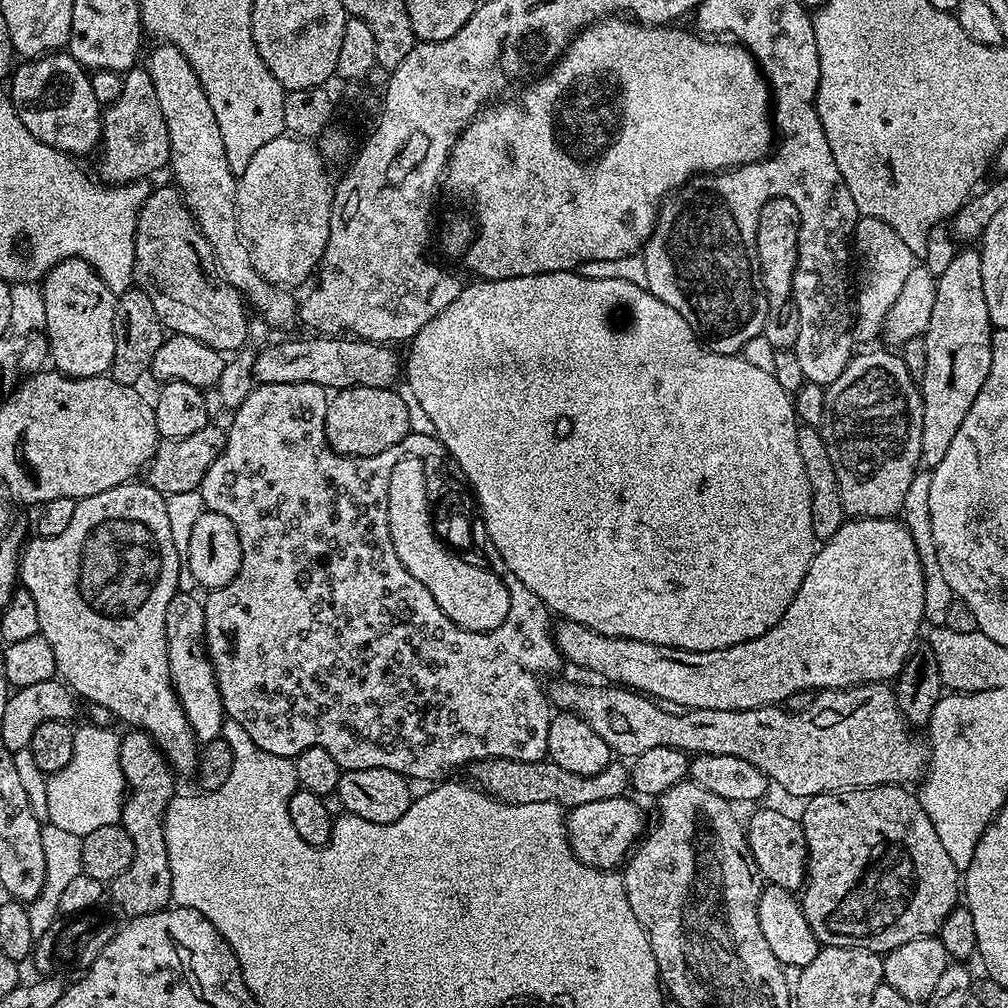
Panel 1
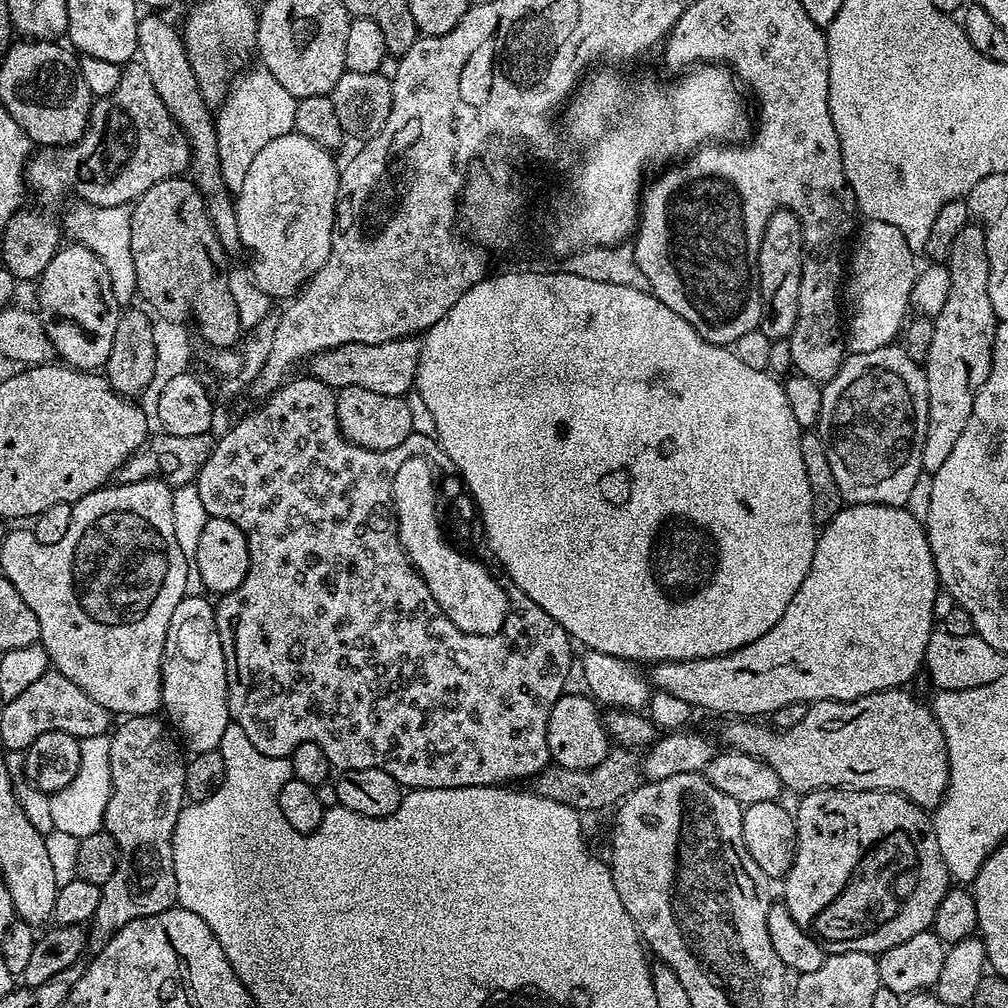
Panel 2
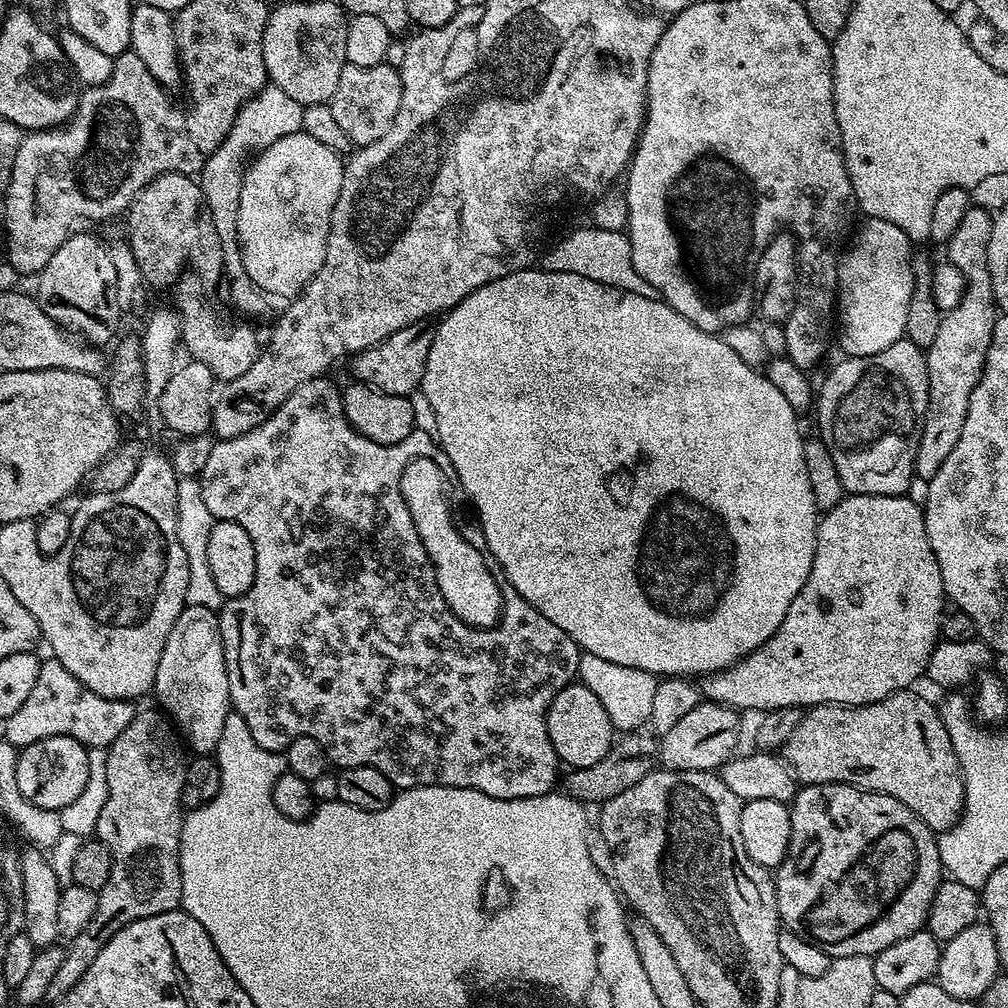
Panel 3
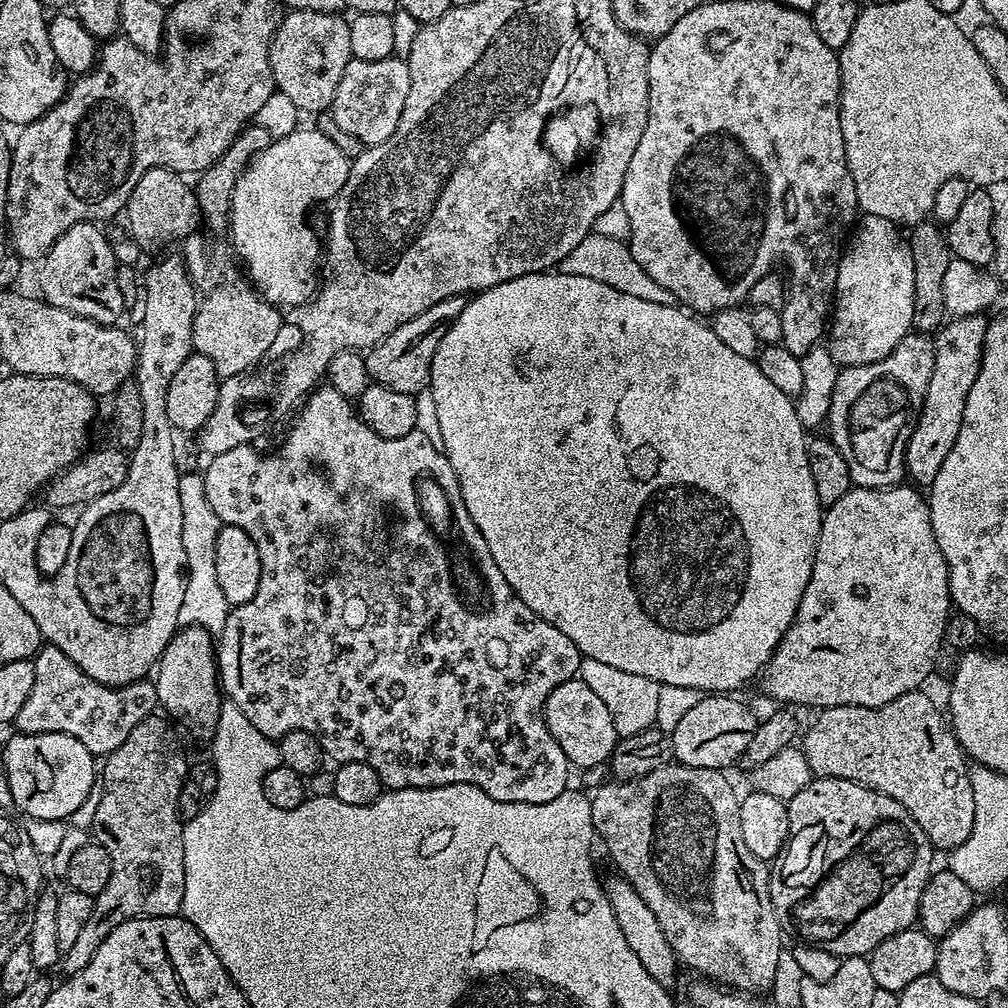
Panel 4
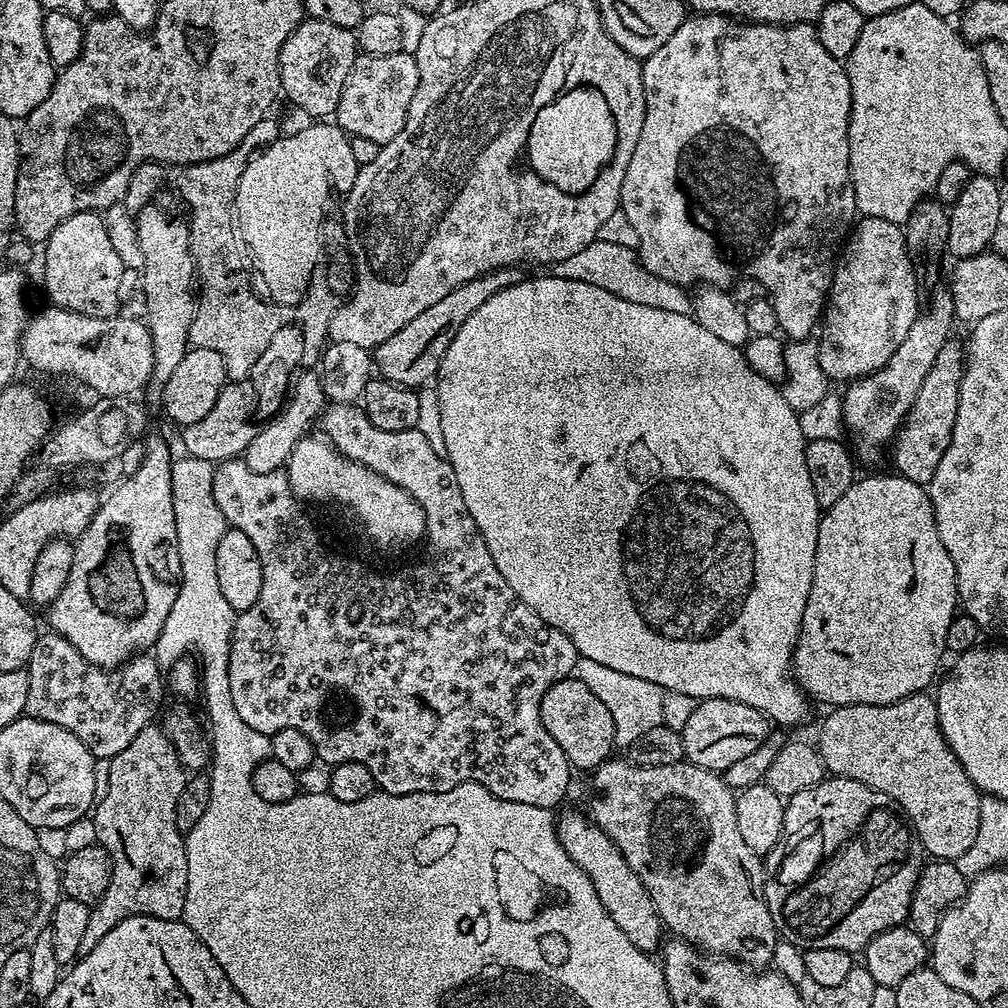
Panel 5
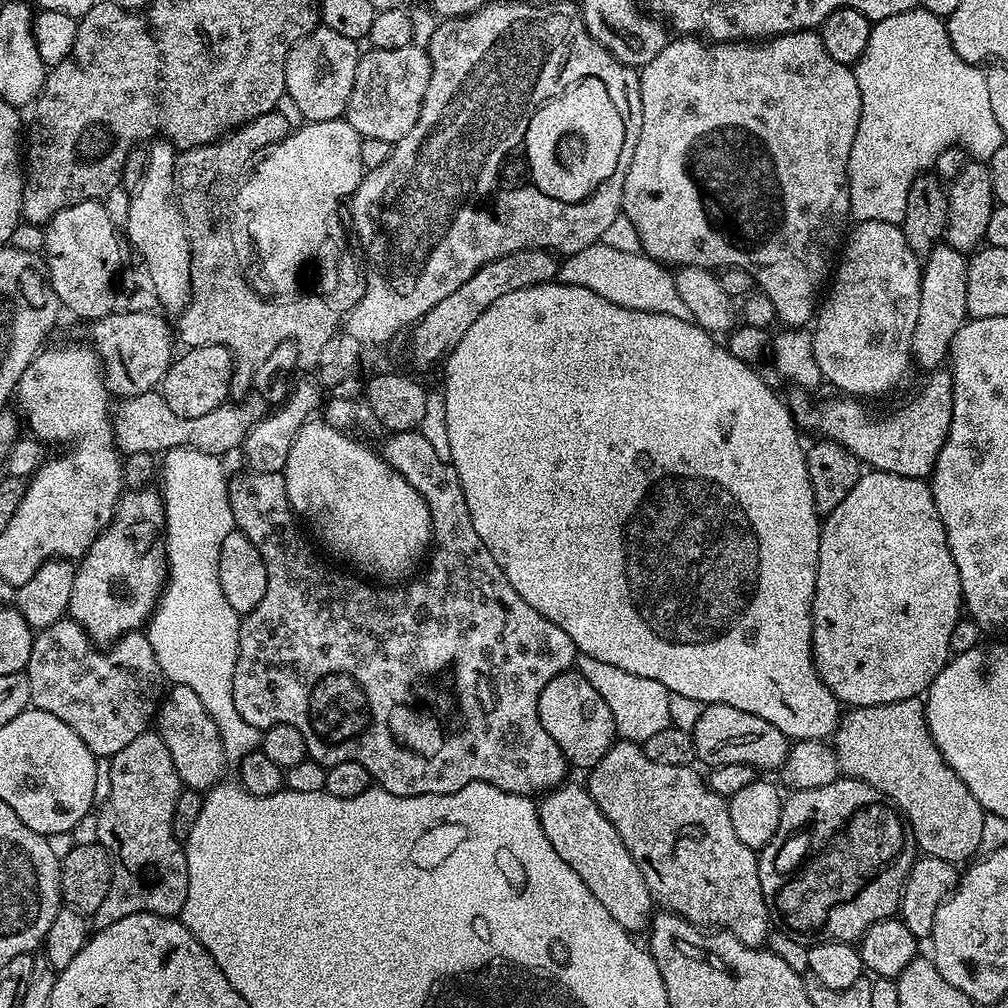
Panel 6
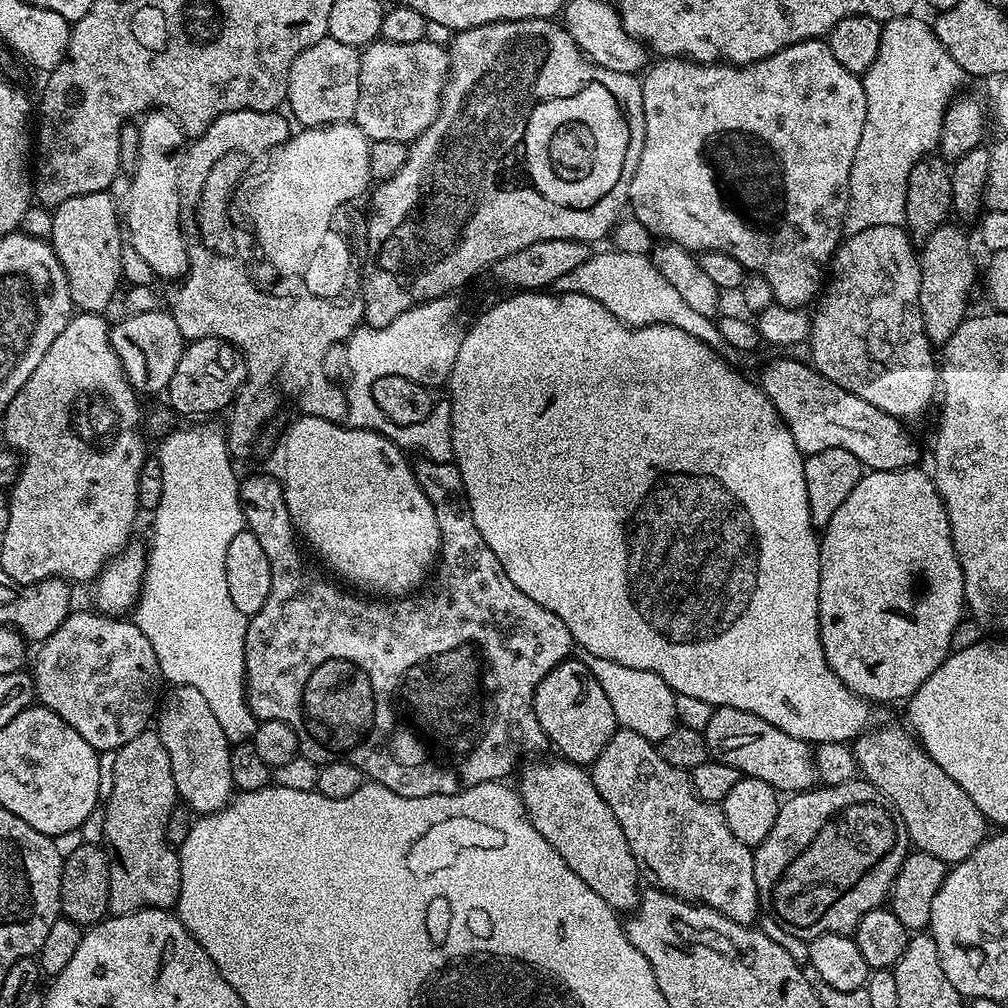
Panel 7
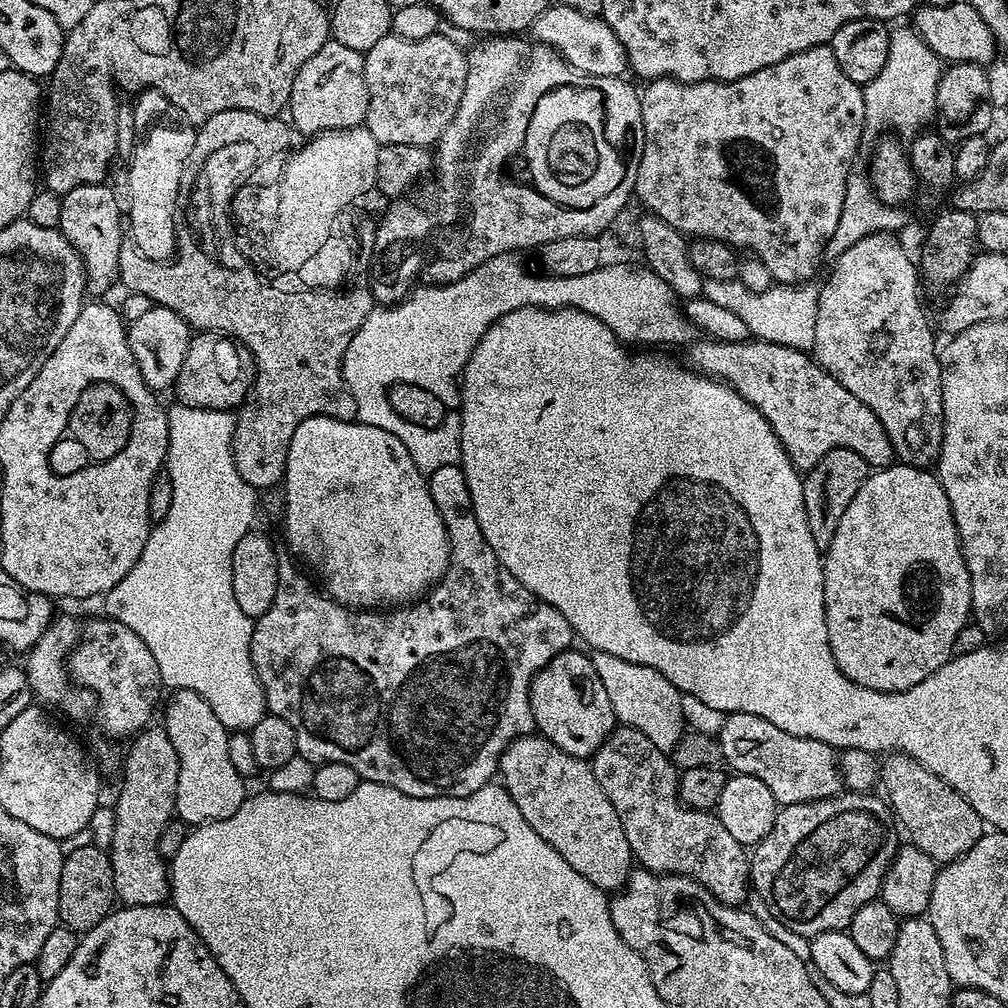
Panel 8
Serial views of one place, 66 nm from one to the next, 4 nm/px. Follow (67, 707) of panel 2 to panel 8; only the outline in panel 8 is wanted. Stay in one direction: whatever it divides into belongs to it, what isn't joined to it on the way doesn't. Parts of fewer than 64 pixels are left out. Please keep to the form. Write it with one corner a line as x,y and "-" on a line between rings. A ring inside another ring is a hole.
111,618
103,619
83,625
83,643
72,649
70,676
81,689
89,688
84,690
94,697
101,730
108,736
131,738
149,727
151,720
148,719
156,712
162,689
158,662
154,662
150,646
130,626

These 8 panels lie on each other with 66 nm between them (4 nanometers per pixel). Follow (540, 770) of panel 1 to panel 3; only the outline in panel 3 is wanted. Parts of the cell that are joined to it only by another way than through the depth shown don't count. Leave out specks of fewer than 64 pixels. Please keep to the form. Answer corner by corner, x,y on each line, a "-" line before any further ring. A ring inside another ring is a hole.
644,730
630,732
621,735
613,743
602,762
594,762
594,766
571,769
565,780
563,777
562,788
567,795
576,800
599,806
604,801
614,798
614,794
622,794
622,790
630,790
630,786
642,782
642,778
646,778
646,774
650,774
657,767
659,758
660,742
655,735

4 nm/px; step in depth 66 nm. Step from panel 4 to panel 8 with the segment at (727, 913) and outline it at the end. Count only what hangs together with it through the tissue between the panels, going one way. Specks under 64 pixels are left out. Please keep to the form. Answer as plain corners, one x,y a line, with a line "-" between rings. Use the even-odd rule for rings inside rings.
617,726
612,729
606,742
590,763
594,770
594,778
598,778
598,786
606,798
610,798
610,806
618,810
618,818
622,822
622,830
626,830
626,842
630,842
630,850
635,863
641,868
649,868
657,874
670,876
688,876
696,880
714,898
724,904
743,905
750,895
750,856
745,845
734,842
733,836
726,831
726,826
711,811
688,808
680,800
678,769
672,763
669,753
658,750
642,730

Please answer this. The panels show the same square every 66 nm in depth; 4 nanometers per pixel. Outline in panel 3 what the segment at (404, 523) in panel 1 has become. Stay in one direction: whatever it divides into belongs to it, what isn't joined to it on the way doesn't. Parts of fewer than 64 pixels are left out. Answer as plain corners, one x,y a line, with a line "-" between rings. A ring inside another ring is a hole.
412,459
402,472
399,488
414,519
416,533
435,568
435,578
443,600
464,624
474,628
492,628
499,623
503,612
503,587
498,586
481,552
461,535
457,523
452,522
450,506
443,492
443,476
446,476
445,469
433,459

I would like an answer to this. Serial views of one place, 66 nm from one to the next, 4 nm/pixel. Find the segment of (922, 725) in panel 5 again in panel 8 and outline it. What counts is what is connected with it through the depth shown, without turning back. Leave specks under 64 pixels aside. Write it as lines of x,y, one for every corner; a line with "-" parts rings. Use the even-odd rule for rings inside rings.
897,751
885,755
880,764
880,780
882,788
884,784
888,791
887,799
899,827
903,831
905,828
914,847
930,854
937,865
943,866
957,860
985,835
986,825
978,810
974,810
974,806
970,806
958,790
942,782
938,774
926,770
926,766
919,764
913,756

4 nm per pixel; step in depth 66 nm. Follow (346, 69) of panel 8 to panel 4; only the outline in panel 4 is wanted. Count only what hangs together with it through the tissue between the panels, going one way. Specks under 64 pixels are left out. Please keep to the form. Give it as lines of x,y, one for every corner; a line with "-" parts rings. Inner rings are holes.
292,10
272,35
268,61
274,74
276,91
286,94
286,98
290,98
290,102
294,102
301,113
320,114
331,109
338,82
342,82
342,70
346,70
348,63
353,60
349,21
342,17
334,12

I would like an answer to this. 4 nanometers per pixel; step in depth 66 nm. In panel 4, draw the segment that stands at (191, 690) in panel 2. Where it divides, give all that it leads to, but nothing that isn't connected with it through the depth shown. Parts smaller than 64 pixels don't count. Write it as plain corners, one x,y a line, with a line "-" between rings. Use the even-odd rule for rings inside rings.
187,625
179,629
160,656
154,676
157,703
165,708
163,711
180,718
182,725
205,740
215,733
218,714
224,703
215,645
213,635
204,628

